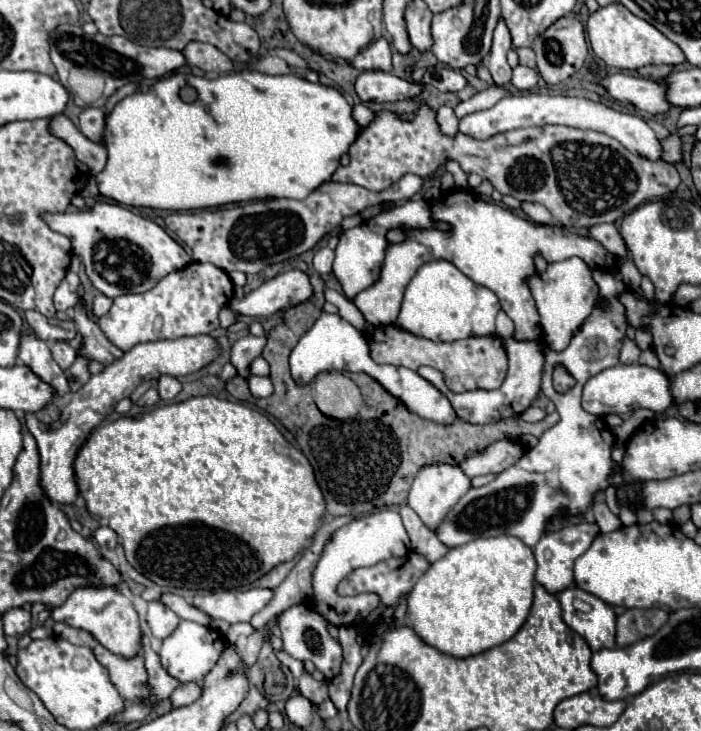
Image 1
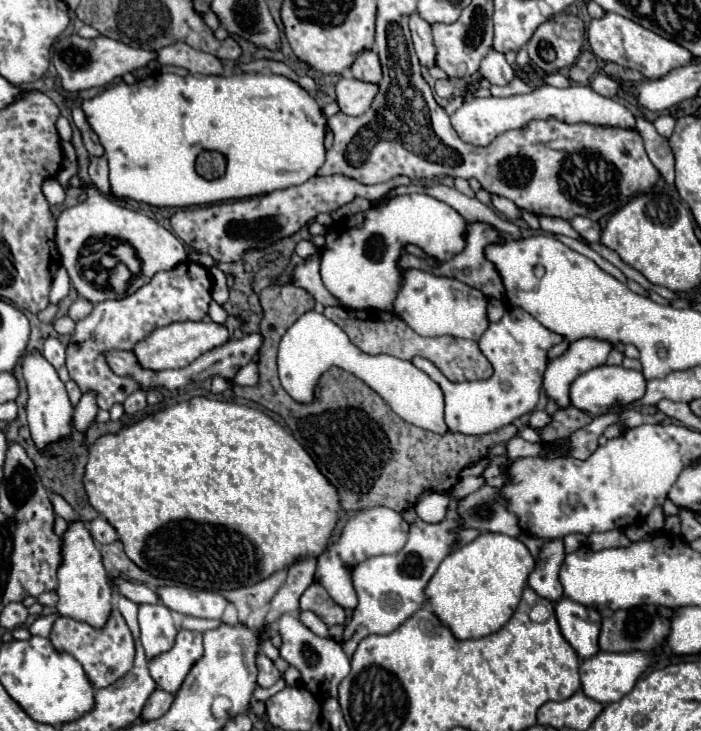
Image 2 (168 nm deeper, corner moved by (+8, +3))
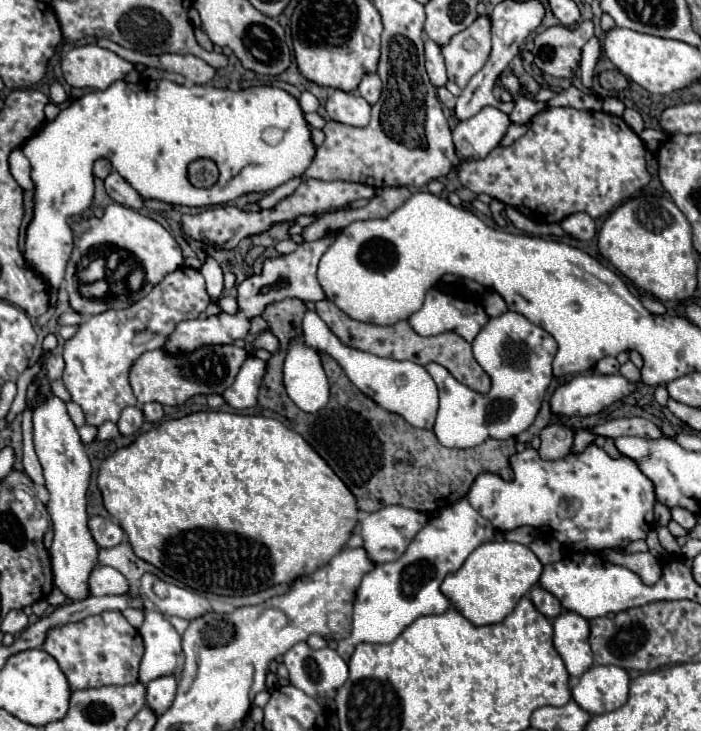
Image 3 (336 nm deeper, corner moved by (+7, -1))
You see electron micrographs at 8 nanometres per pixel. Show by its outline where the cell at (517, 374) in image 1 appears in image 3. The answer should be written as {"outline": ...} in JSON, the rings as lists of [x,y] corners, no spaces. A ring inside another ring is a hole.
{"outline":[[[505,312],[501,318],[489,318],[489,322],[473,340],[475,360],[491,378],[489,394],[477,394],[469,390],[465,384],[457,382],[441,364],[427,364],[425,370],[439,388],[439,412],[433,426],[437,440],[447,448],[473,448],[483,444],[487,438],[507,440],[525,432],[533,424],[543,396],[551,384],[551,362],[555,352],[557,342],[549,332],[531,324],[517,312]]]}

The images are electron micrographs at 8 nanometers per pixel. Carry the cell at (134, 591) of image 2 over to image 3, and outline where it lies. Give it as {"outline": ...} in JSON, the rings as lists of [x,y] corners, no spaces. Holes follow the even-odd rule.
{"outline":[[[97,564],[89,574],[87,588],[89,588],[89,594],[93,596],[105,596],[105,594],[125,592],[125,588],[129,588],[129,582],[115,568]]]}

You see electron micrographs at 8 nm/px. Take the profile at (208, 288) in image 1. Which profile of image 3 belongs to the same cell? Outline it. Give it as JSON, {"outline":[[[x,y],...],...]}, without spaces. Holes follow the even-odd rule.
{"outline":[[[181,266],[167,274],[143,300],[133,306],[89,316],[79,326],[79,332],[63,346],[65,372],[61,378],[71,394],[71,400],[83,408],[87,424],[101,426],[107,420],[117,422],[123,408],[135,406],[137,398],[133,396],[129,384],[129,370],[135,360],[147,350],[161,348],[179,322],[197,318],[205,312],[209,302],[211,298],[205,290],[201,270]]]}

